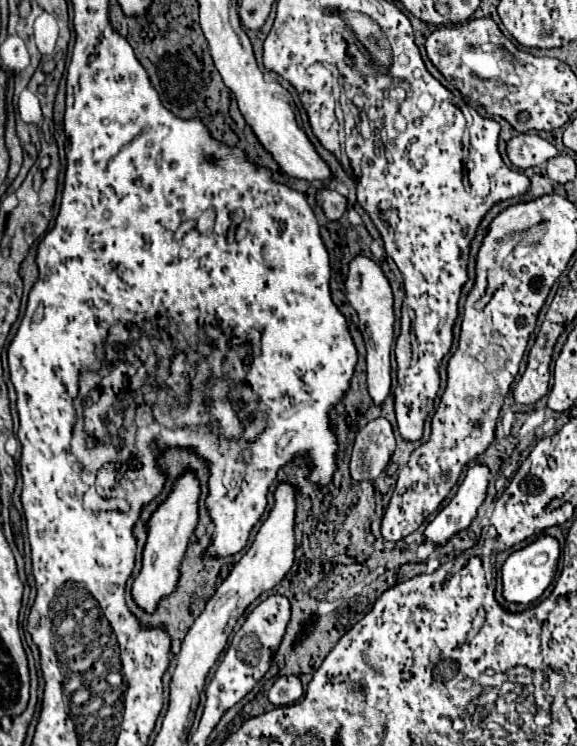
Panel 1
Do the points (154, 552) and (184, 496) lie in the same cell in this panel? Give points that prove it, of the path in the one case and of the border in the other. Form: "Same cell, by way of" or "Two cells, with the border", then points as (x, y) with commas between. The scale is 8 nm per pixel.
Same cell, by way of (171, 526)

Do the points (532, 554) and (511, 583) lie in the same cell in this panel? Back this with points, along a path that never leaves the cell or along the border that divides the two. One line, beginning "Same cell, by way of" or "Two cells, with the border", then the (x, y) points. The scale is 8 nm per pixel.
Same cell, by way of (519, 567)

